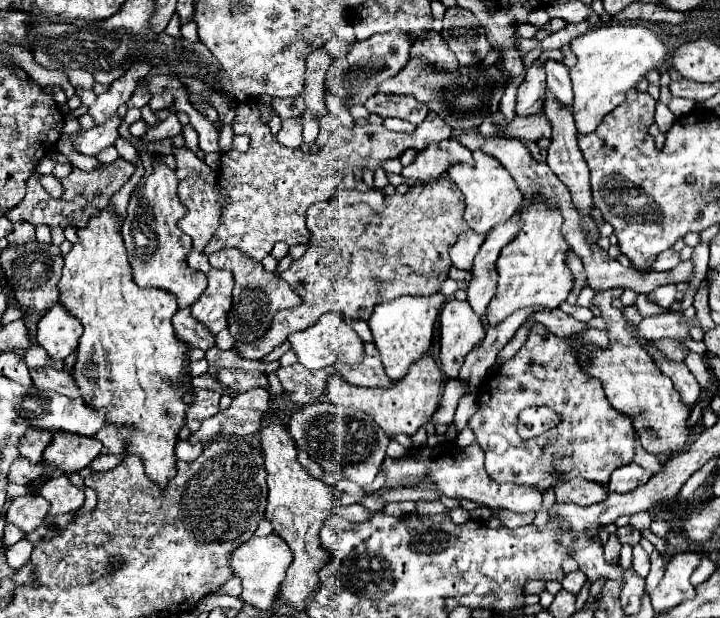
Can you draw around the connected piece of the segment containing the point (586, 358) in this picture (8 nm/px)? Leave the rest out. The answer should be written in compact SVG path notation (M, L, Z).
M621 289L595 293L593 307L601 311L601 319L605 319L607 323L609 347L599 349L597 345L589 345L589 347L581 345L581 349L577 349L577 363L581 365L581 371L587 377L595 377L601 381L609 403L619 413L631 417L635 431L641 437L643 449L649 453L665 453L667 457L671 457L673 453L683 451L691 439L687 429L687 417L691 409L687 405L681 405L681 399L673 389L673 381L669 381L669 377L661 373L661 369L651 359L651 355L635 339L621 311L611 307L611 299L619 295Z

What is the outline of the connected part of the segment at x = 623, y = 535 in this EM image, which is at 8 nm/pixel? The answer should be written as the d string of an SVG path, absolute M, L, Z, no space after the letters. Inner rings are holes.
M631 525L619 527L619 529L617 529L617 535L619 535L619 541L621 541L621 543L629 543L629 545L637 545L639 539L641 539L641 531L633 529Z

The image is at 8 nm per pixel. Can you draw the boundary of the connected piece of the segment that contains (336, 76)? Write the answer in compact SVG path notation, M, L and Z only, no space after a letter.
M391 31L391 33L377 33L371 35L365 41L357 41L355 47L349 49L347 57L335 59L333 65L327 71L325 87L331 89L343 103L351 97L353 103L365 103L369 95L373 95L373 89L387 77L397 75L403 65L409 61L409 47L411 47L411 35L405 31Z

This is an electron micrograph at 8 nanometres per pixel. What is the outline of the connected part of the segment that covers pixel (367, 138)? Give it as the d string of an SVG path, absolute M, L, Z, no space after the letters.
M255 101L237 105L233 131L235 135L249 135L251 149L247 153L227 151L221 157L219 185L229 199L221 213L221 225L205 247L205 255L225 247L237 247L257 261L271 253L275 241L285 241L287 245L307 243L307 209L317 201L331 199L345 175L357 177L363 171L377 171L387 159L397 159L409 147L425 147L427 141L435 139L435 133L445 133L445 137L453 135L451 127L437 117L437 113L429 113L413 133L395 133L381 125L365 125L365 129L355 131L343 129L343 133L339 131L339 137L333 137L337 139L333 145L327 143L317 153L311 153L299 147L283 147L271 133L269 125L261 121Z

